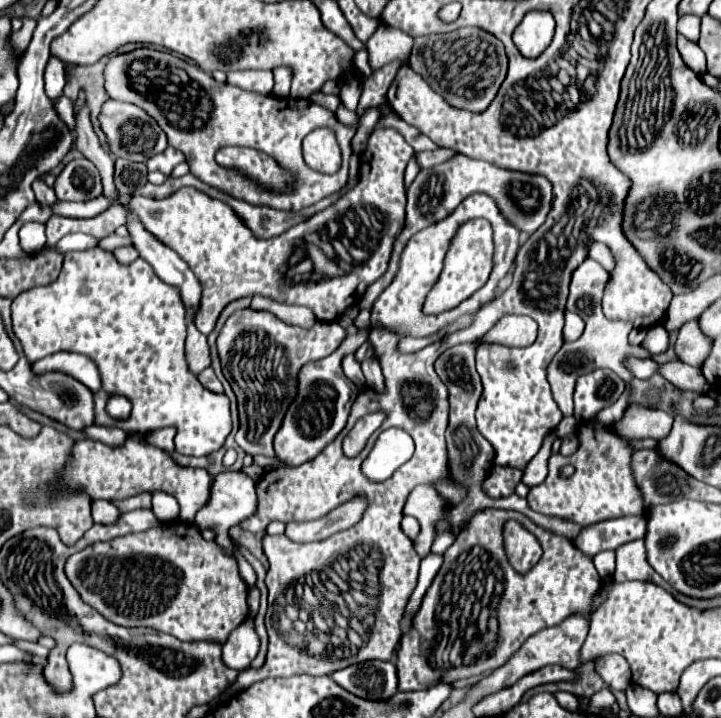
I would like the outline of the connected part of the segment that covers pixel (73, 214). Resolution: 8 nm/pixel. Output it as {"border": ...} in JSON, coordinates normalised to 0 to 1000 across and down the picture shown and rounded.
{"border":[[[136,273],[133,279],[125,281],[75,281],[69,290],[75,298],[80,301],[94,301],[94,304],[130,304],[139,295],[144,295],[153,287],[153,281],[147,281],[147,276]]]}

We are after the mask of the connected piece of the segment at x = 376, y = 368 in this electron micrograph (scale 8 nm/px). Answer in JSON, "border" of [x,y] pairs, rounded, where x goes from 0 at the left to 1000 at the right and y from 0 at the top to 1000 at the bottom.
{"border":[[[516,497],[502,504],[502,518],[508,524],[508,535],[524,546],[533,543],[533,521],[527,513],[527,504]]]}

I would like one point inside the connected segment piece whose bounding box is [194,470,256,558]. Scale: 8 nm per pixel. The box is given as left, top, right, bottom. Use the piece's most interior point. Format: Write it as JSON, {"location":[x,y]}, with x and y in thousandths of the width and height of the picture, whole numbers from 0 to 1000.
{"location":[322,694]}

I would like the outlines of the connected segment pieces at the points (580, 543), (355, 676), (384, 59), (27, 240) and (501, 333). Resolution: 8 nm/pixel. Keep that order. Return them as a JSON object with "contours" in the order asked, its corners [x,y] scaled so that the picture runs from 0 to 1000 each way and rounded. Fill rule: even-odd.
{"contours":[[[[868,719],[807,735],[796,758],[802,766],[807,766],[807,772],[821,777],[835,766],[852,766],[860,758],[893,747],[896,747],[896,719]]],[[[508,919],[460,939],[483,964],[499,972],[541,972],[552,961],[549,928],[533,919]]],[[[530,33],[508,58],[510,86],[516,97],[530,95],[541,84],[566,78],[571,70],[571,53],[556,42]]],[[[36,309],[25,326],[28,326],[28,343],[36,351],[50,351],[64,343],[64,326],[58,309]]],[[[698,440],[677,462],[675,475],[707,483],[730,483],[745,469],[746,454],[732,440]]]]}

